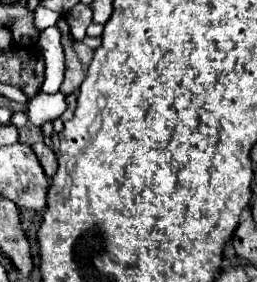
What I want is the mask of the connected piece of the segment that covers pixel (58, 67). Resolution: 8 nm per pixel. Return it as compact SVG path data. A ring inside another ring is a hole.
M50 26L42 32L38 46L44 56L46 72L44 72L44 84L42 90L48 94L54 94L60 90L64 82L66 62L64 62L64 46L62 46L62 30L58 26Z

